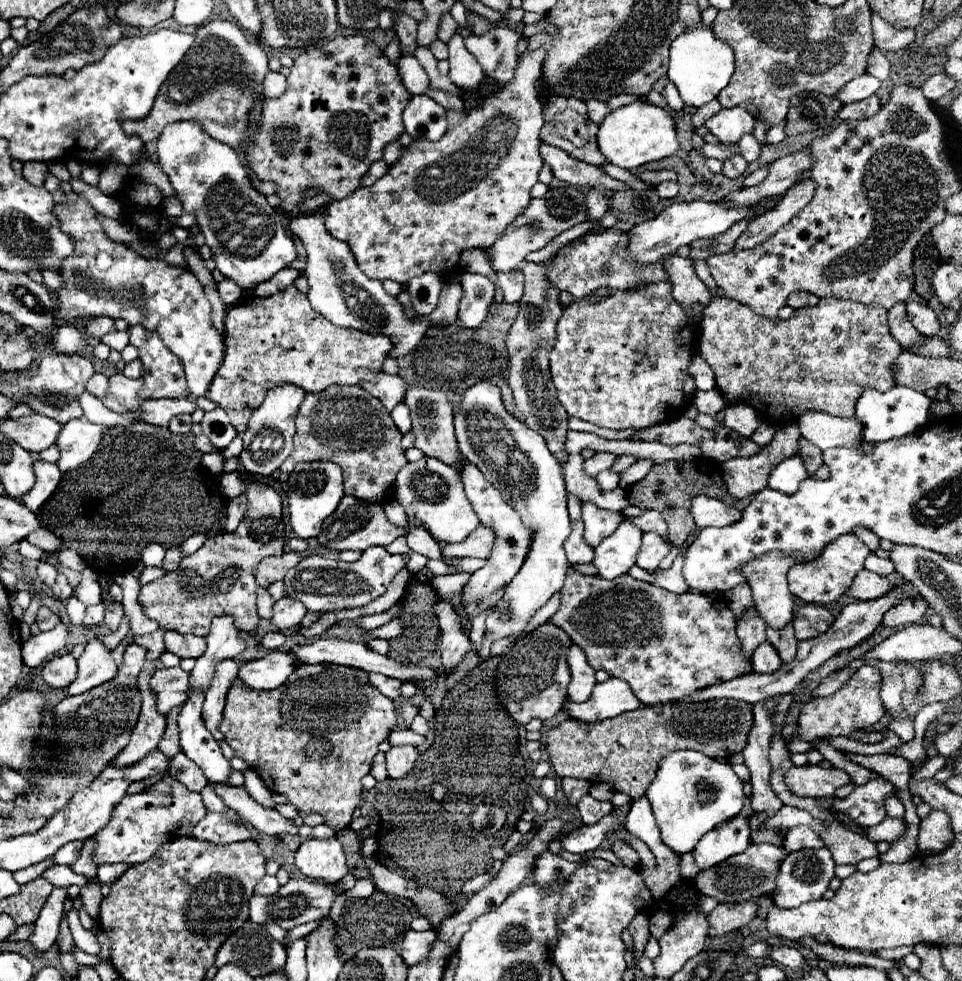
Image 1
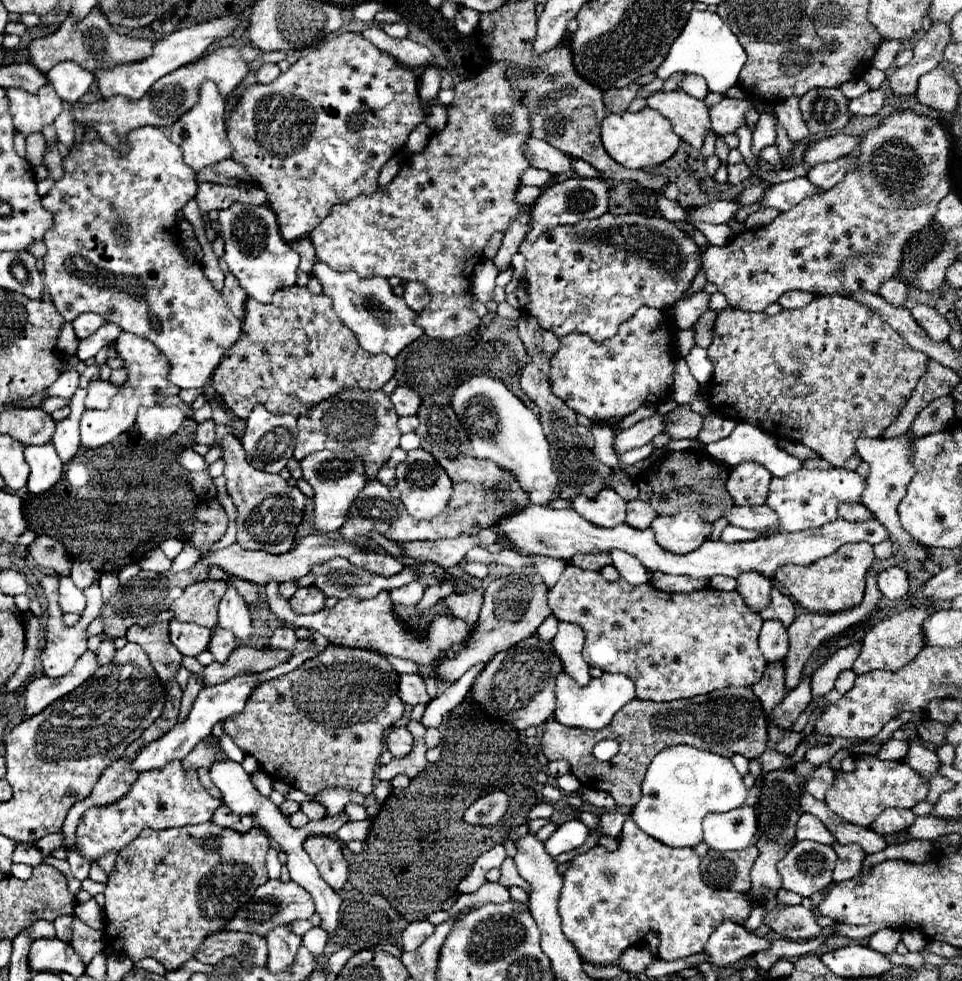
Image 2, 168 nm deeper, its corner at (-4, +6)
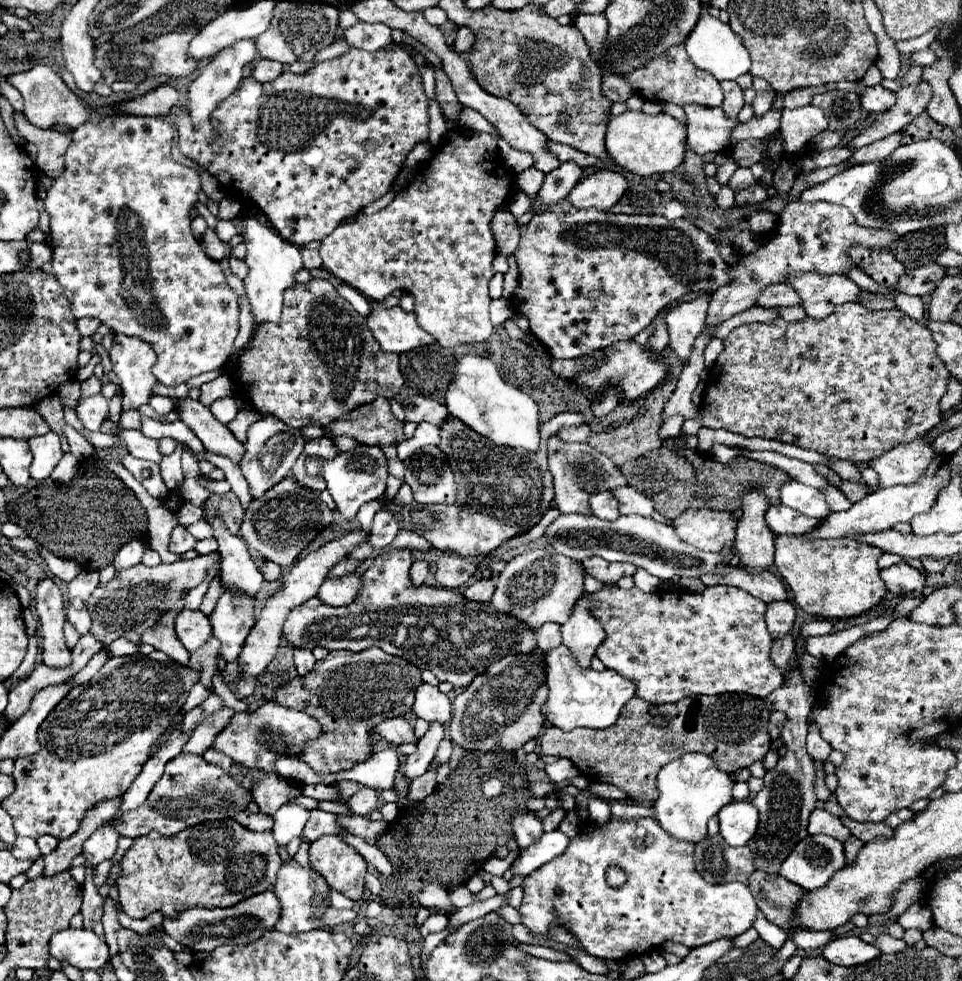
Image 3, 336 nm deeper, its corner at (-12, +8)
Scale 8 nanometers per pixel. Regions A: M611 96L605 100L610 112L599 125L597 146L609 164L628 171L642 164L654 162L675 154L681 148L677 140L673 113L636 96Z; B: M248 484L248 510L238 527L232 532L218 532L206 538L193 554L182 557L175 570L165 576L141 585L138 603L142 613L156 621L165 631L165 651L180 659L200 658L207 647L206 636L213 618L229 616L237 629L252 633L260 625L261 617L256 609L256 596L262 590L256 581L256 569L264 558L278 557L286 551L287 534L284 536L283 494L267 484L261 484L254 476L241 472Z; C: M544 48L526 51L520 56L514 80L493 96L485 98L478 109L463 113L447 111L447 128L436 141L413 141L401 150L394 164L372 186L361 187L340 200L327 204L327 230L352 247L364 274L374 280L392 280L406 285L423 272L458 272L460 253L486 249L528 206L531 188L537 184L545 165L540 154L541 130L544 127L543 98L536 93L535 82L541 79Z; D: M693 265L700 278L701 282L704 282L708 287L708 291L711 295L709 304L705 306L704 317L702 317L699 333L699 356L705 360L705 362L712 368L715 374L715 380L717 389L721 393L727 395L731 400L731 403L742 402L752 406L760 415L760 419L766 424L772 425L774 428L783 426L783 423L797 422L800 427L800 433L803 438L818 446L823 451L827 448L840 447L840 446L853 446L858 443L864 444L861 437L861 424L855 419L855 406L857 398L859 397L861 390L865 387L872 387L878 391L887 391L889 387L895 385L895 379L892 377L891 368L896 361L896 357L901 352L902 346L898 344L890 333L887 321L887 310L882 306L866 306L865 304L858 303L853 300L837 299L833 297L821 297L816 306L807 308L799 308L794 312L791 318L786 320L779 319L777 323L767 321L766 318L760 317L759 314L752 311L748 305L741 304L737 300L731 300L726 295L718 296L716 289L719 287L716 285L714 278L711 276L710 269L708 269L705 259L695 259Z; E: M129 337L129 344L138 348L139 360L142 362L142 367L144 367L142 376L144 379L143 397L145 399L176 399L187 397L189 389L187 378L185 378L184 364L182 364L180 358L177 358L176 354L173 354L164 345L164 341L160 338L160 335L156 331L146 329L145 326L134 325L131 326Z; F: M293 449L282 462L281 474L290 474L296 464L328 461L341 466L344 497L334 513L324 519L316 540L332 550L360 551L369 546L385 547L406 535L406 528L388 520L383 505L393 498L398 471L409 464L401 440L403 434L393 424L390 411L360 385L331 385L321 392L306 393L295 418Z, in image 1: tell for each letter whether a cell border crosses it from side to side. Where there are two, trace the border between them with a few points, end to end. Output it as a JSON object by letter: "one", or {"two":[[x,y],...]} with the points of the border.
{"A":{"two":[[641,98],[621,105],[612,111]]},"B":{"two":[[165,631],[172,630],[204,637]]},"C":"one","D":{"two":[[853,417],[842,417],[827,411],[809,408],[805,409],[797,417],[797,421]]},"E":"one","F":{"two":[[345,495],[351,495],[360,500],[382,505]]}}

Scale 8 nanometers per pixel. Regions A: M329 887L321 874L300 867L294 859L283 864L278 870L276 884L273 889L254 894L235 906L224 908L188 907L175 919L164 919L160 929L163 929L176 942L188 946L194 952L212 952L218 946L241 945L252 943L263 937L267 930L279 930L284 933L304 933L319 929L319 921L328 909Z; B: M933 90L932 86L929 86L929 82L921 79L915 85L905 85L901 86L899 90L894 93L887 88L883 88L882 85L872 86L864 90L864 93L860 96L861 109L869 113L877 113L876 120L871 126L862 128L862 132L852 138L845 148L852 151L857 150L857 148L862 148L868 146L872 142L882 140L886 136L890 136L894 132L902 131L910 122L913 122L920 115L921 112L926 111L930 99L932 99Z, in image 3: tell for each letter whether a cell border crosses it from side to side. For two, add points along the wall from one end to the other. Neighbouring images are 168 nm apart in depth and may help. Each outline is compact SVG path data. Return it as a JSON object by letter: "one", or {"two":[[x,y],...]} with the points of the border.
{"A":{"two":[[274,888],[275,895],[280,904],[280,914],[275,923],[275,928]]},"B":{"two":[[895,93],[893,104],[884,111],[877,113]]}}

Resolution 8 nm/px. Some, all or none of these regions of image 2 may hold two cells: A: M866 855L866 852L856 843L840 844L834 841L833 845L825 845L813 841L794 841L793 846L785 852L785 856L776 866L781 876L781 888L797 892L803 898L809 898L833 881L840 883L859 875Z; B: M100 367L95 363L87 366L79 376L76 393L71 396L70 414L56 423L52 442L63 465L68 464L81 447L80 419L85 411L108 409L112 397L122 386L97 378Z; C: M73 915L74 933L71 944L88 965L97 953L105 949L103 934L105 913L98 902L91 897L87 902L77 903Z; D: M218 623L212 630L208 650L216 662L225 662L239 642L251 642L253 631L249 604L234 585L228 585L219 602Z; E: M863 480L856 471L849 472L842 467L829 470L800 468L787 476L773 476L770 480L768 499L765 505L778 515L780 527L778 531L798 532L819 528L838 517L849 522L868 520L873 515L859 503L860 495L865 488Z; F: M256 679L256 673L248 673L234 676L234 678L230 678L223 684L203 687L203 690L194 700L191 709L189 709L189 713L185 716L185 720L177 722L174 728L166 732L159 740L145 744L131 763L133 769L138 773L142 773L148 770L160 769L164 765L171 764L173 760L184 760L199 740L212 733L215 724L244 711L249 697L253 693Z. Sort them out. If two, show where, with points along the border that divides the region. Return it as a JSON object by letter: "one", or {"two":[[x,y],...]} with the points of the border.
{"A":{"two":[[833,845],[832,847],[836,855],[832,871],[833,880]]},"B":{"two":[[96,377],[87,385],[83,402],[85,410]]},"C":{"two":[[74,915],[76,914],[91,927],[102,931]]},"D":{"two":[[216,627],[229,629],[239,641]]},"E":{"two":[[858,503],[842,502],[837,507],[837,514],[839,516]]},"F":"one"}

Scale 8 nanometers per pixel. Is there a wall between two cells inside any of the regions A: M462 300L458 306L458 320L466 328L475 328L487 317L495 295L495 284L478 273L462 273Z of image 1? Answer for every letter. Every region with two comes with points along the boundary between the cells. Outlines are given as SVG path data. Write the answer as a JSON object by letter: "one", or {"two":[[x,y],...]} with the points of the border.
{"A":"one"}

